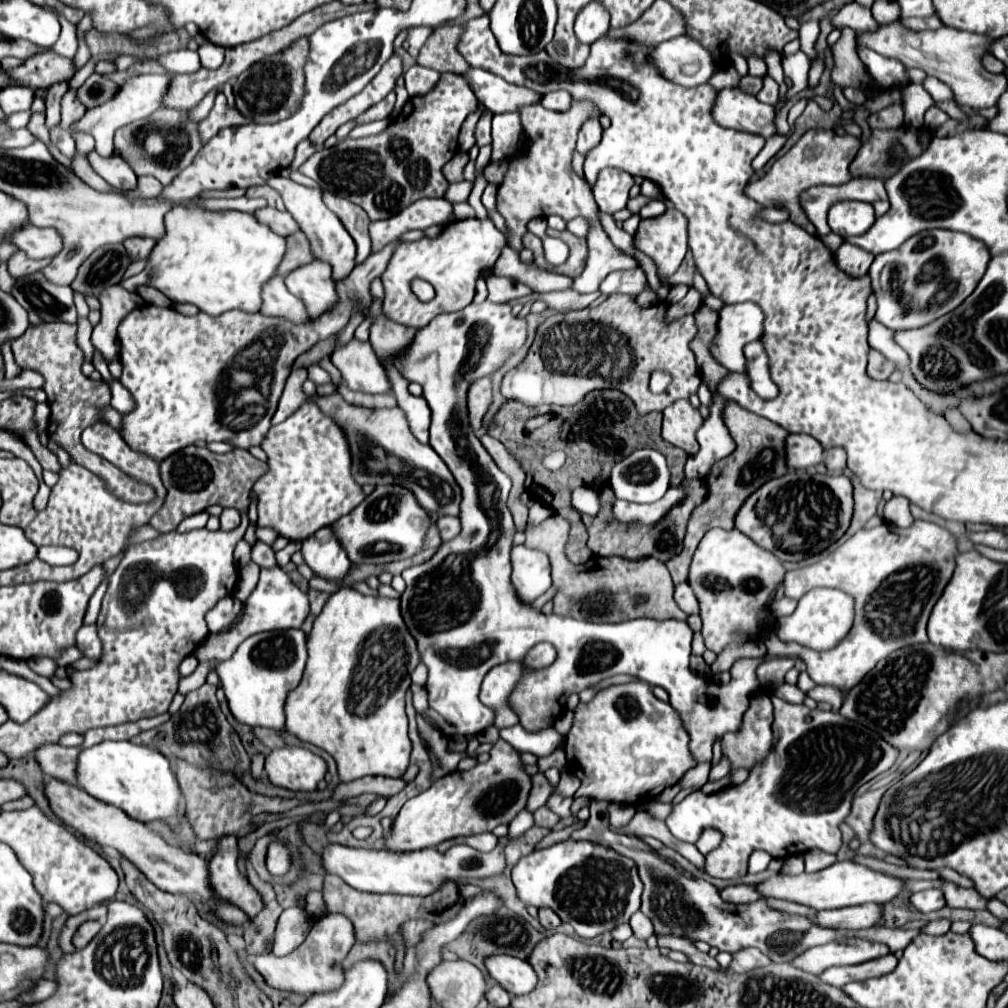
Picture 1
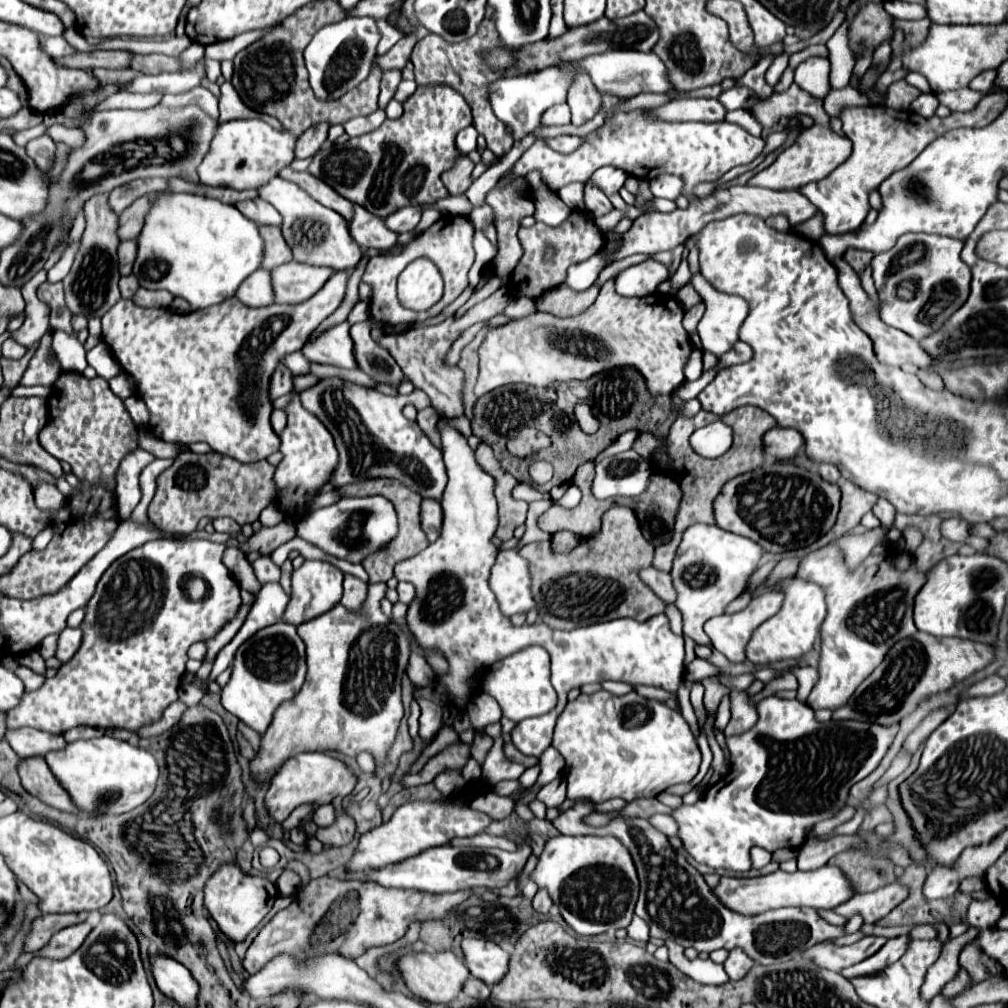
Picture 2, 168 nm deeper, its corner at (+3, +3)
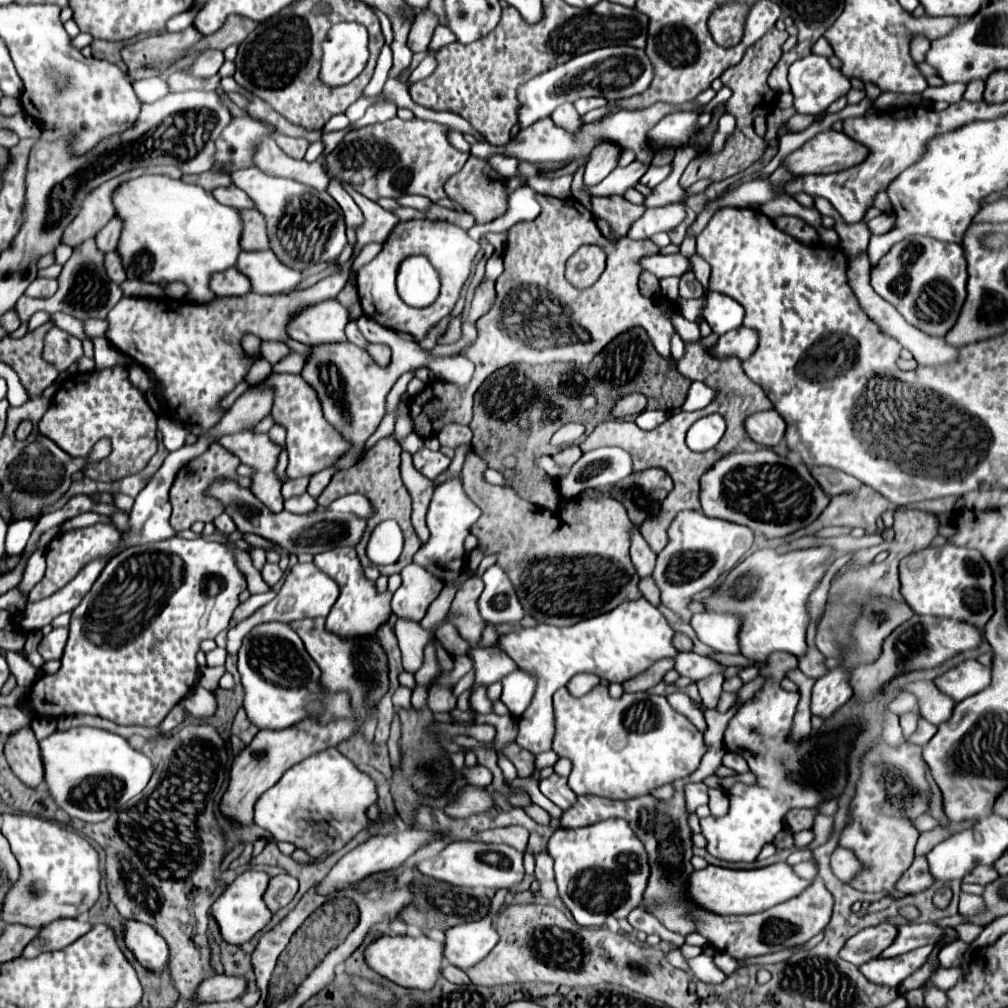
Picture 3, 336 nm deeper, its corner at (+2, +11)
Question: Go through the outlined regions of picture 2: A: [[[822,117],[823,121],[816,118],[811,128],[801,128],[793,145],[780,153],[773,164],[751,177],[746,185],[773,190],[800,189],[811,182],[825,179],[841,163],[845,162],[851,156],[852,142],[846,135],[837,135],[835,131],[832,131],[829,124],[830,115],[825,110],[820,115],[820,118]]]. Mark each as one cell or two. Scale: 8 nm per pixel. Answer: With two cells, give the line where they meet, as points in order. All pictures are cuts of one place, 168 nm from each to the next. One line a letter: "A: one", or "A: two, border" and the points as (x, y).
A: one

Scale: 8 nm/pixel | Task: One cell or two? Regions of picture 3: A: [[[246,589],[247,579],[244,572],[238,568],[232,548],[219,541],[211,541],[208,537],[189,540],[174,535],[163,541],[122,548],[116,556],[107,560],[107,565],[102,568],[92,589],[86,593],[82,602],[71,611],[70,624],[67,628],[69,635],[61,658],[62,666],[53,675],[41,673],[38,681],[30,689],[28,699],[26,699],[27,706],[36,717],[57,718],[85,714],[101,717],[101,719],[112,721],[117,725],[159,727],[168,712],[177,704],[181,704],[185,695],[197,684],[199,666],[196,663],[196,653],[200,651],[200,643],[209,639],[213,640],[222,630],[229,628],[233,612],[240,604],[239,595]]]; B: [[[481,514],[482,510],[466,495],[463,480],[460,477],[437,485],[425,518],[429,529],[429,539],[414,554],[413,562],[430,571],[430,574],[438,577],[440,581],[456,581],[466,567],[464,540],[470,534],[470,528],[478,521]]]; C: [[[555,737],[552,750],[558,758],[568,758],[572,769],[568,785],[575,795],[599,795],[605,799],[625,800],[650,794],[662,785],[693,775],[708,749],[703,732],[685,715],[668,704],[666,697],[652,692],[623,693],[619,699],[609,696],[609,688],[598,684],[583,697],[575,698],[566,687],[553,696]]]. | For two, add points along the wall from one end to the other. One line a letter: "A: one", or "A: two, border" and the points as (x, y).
A: one
B: one
C: one

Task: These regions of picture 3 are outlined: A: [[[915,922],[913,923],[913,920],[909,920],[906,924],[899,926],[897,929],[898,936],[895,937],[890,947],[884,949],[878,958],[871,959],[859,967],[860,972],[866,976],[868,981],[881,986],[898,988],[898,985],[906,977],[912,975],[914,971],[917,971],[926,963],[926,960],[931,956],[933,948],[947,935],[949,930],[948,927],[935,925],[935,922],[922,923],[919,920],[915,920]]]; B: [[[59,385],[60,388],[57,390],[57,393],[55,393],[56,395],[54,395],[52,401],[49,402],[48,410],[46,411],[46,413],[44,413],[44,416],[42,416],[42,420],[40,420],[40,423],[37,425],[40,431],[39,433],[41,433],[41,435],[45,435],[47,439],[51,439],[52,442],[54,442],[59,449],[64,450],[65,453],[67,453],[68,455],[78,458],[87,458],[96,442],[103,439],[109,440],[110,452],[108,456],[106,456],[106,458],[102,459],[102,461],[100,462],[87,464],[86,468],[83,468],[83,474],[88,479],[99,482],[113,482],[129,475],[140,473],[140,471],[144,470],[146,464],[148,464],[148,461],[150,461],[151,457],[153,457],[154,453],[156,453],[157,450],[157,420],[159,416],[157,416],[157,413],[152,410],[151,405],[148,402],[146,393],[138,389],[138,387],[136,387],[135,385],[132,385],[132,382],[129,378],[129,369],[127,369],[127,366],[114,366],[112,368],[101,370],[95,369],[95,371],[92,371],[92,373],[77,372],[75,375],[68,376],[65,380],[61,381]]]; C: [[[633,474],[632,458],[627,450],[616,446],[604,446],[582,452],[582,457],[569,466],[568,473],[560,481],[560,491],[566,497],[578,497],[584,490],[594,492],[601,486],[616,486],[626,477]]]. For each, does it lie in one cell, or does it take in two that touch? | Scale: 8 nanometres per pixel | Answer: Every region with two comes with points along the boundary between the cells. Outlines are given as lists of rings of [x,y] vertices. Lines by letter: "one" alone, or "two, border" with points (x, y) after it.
A: two, border (933, 947), (929, 943), (923, 944), (896, 956), (880, 956)
B: one
C: one

